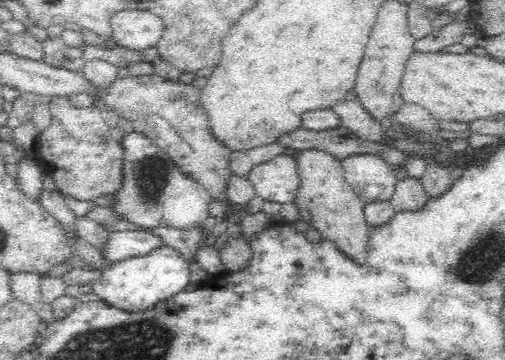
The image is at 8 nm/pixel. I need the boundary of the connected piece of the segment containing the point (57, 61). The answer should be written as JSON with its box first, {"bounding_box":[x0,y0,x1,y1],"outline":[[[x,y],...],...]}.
{"bounding_box":[42,36,87,71],"outline":[[[60,36],[48,37],[42,43],[45,49],[44,62],[51,66],[81,71],[87,62],[80,46],[69,46]]]}

